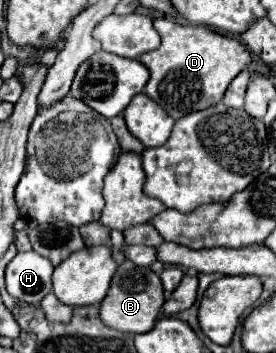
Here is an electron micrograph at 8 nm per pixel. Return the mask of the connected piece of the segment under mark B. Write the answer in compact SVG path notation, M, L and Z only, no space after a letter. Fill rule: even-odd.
M125 260L123 264L119 264L111 280L111 288L101 302L101 320L109 328L115 328L121 332L131 332L131 334L149 332L157 320L157 314L163 302L165 302L165 296L163 296L161 278L151 268L139 268L135 262Z

